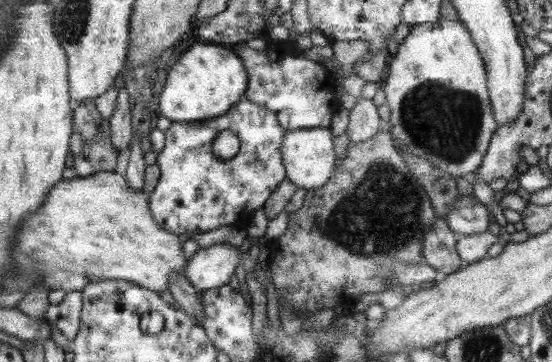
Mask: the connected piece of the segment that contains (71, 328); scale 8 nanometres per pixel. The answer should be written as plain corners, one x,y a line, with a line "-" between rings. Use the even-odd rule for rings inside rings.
73,291
63,304
52,305
48,309
46,320
58,325
59,329
70,341
70,345
74,344
80,334
84,307
84,291

